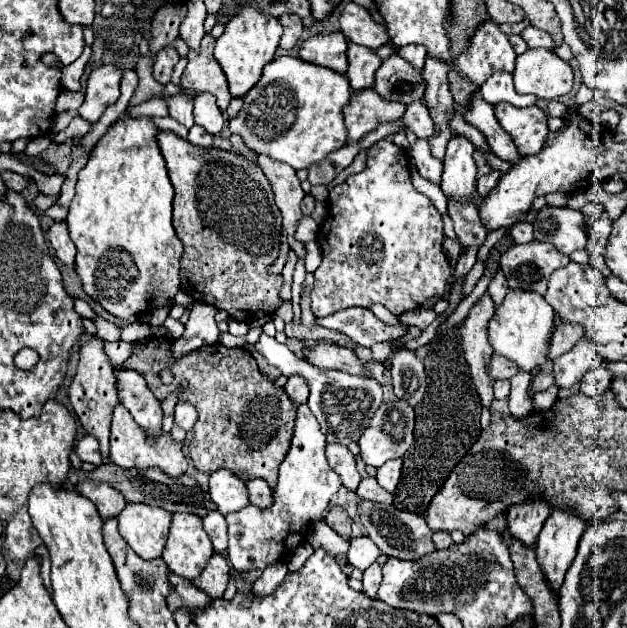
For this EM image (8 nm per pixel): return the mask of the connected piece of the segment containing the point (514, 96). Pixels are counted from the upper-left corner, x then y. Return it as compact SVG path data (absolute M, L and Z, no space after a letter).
M498 72L498 74L494 74L494 76L490 76L482 86L480 86L480 94L482 94L482 98L488 102L488 104L492 104L492 106L496 106L496 104L500 104L500 102L508 102L508 104L512 104L512 106L516 106L516 108L528 108L528 106L532 106L538 98L536 96L532 96L532 94L518 94L516 90L514 90L514 82L512 82L512 74L508 74L508 72Z

